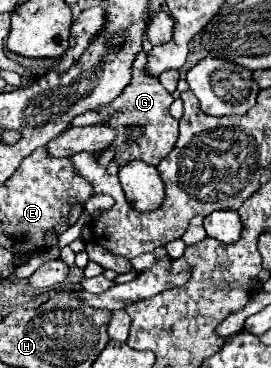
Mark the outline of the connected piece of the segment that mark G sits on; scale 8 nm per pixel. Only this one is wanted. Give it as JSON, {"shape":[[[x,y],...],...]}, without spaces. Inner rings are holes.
{"shape":[[[146,52],[136,54],[134,62],[132,62],[130,84],[122,90],[122,94],[116,100],[112,100],[110,104],[104,104],[98,110],[94,110],[96,114],[110,116],[110,120],[104,122],[104,124],[110,126],[116,132],[116,138],[108,146],[108,150],[116,152],[114,162],[118,166],[124,166],[132,160],[144,160],[152,166],[158,166],[158,162],[170,154],[170,150],[174,148],[176,138],[178,138],[178,120],[174,120],[168,114],[170,104],[172,104],[172,94],[166,92],[164,86],[160,84],[160,80],[152,78],[152,74],[146,70]],[[130,124],[144,128],[144,134],[134,144],[126,144],[126,130],[124,128],[130,126]]]}

